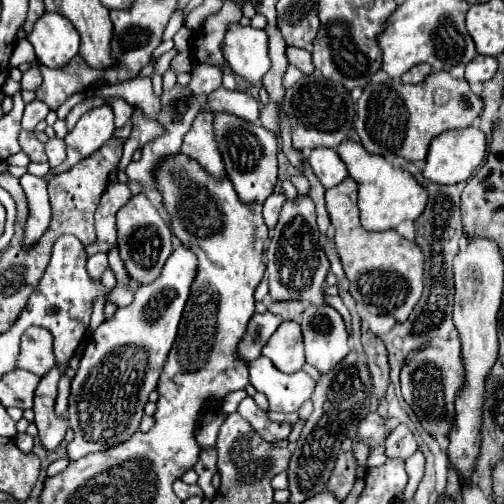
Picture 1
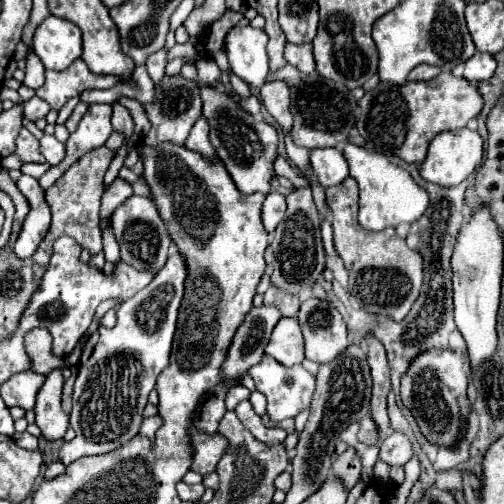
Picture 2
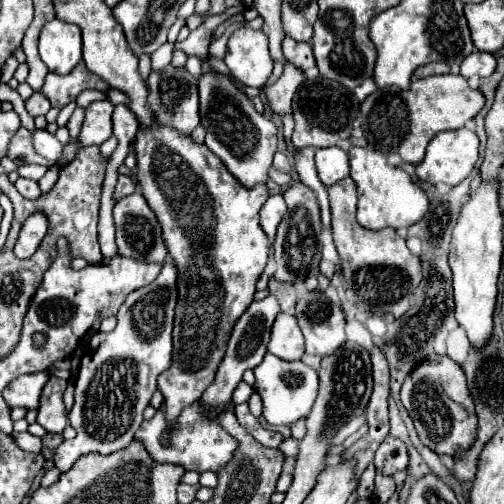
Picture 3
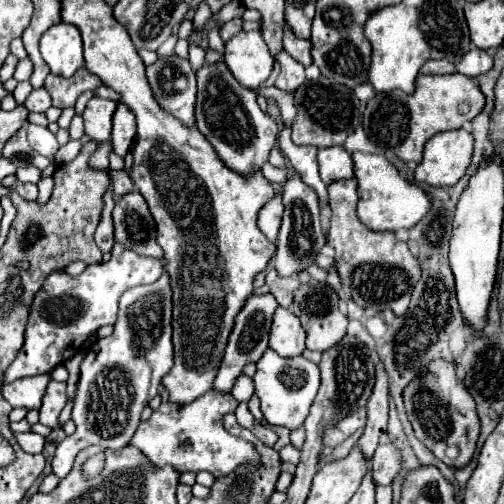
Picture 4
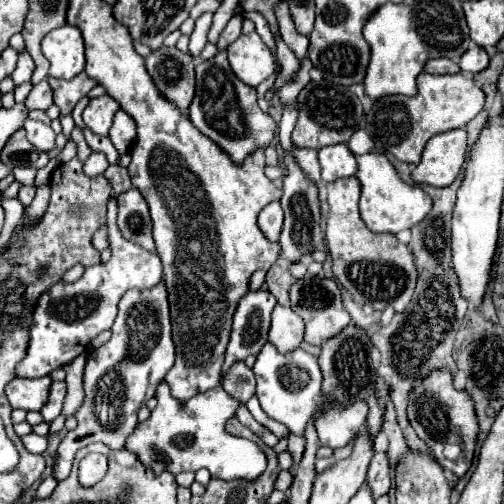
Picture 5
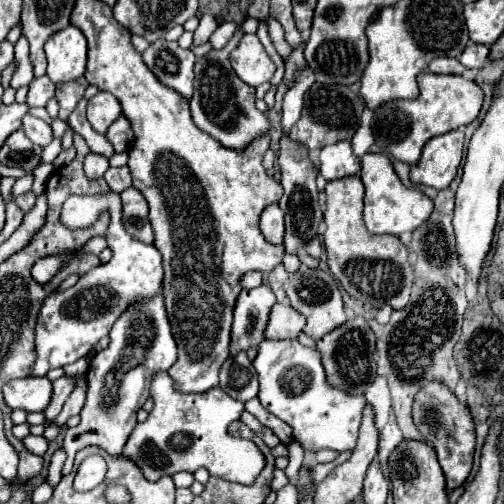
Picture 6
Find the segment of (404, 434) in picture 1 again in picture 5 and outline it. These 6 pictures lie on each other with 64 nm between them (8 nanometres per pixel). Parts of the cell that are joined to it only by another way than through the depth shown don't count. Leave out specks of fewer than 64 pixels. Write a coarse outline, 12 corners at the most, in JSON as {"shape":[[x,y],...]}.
{"shape":[[376,452],[368,486],[374,498],[390,490],[390,460],[386,452]]}

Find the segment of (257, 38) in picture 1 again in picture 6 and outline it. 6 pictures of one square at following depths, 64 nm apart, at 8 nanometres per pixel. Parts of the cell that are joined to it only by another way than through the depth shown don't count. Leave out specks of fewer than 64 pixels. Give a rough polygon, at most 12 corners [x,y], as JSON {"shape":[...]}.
{"shape":[[244,34],[230,62],[250,86],[276,72],[256,34]]}

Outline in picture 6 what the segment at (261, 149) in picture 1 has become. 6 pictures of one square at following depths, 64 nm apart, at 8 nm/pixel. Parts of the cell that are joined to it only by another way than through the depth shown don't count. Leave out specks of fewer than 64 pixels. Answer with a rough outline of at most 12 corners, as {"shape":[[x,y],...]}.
{"shape":[[228,54],[196,60],[194,124],[230,150],[270,132]]}

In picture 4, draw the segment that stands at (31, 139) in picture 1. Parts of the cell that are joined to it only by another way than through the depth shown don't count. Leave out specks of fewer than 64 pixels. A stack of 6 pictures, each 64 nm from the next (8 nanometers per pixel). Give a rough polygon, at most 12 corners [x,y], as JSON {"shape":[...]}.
{"shape":[[26,128],[4,146],[4,158],[16,166],[34,164],[40,170],[50,164],[36,154],[26,140]]}

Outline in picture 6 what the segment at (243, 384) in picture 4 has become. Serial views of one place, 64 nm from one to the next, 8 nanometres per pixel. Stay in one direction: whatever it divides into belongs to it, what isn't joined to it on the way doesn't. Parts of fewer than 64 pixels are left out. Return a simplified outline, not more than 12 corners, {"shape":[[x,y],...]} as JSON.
{"shape":[[246,352],[228,358],[220,388],[248,402],[258,394],[258,378]]}

